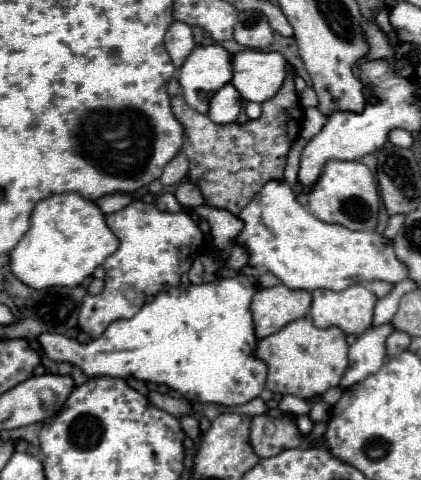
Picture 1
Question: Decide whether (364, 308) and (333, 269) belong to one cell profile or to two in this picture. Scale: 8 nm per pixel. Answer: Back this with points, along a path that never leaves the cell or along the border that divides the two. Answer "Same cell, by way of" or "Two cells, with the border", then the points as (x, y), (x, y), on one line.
Two cells, with the border (312, 292), (316, 289), (331, 289), (332, 291), (338, 292), (347, 289), (348, 287), (350, 287), (350, 285), (355, 285), (358, 283), (367, 284)

